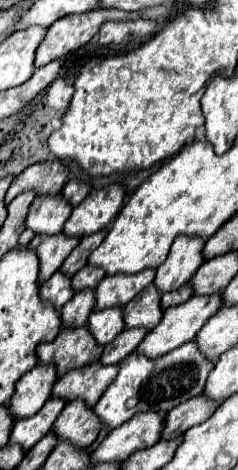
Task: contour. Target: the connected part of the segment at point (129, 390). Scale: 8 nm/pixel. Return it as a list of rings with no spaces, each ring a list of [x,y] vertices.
[[[189,341],[175,351],[169,351],[163,357],[147,359],[143,355],[131,353],[123,363],[119,365],[117,379],[107,387],[103,397],[93,407],[93,413],[99,417],[99,421],[107,429],[115,429],[123,425],[127,419],[141,411],[155,411],[155,413],[167,413],[169,409],[177,407],[183,401],[189,401],[197,397],[203,391],[207,373],[211,371],[211,361],[201,357],[199,349],[195,349],[195,343]]]

